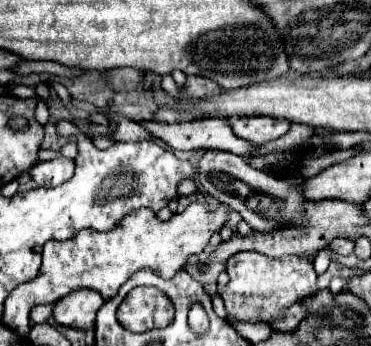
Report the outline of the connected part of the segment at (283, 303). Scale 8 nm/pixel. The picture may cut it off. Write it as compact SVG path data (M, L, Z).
M243 251L227 259L225 271L229 275L229 283L217 289L217 293L223 297L227 313L233 313L241 321L249 321L249 323L271 323L277 311L291 307L293 303L299 303L301 299L309 297L311 287L317 281L313 261L305 259L303 255L271 259L255 251Z

